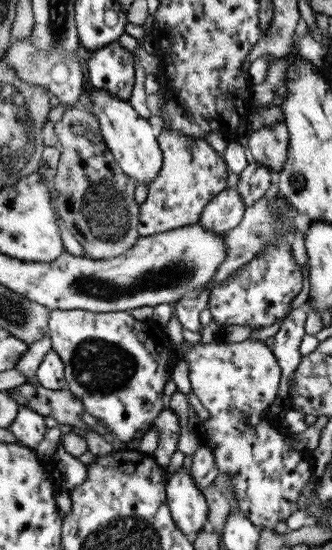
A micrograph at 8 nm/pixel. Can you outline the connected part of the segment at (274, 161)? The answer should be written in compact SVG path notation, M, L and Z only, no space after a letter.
M285 122L263 125L253 131L249 137L250 152L258 164L268 166L276 175L288 158L288 146L290 146L289 132Z

